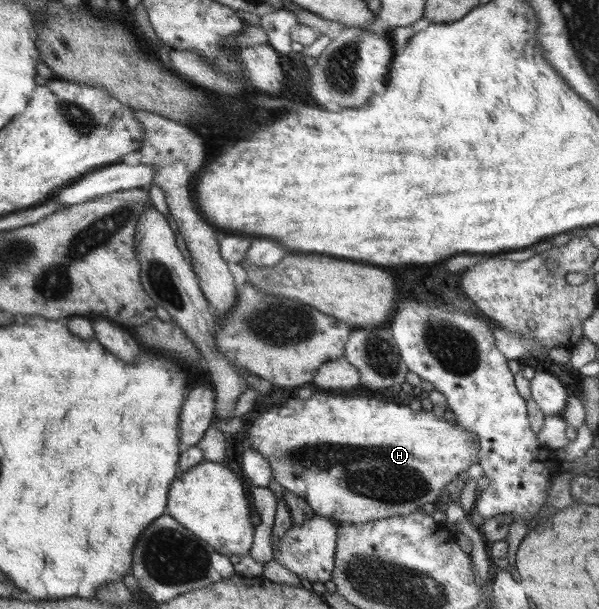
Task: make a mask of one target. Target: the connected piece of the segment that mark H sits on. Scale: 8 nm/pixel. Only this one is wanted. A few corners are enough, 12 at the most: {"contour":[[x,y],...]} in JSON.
{"contour":[[289,395],[244,430],[338,525],[407,516],[477,438],[376,396]]}

